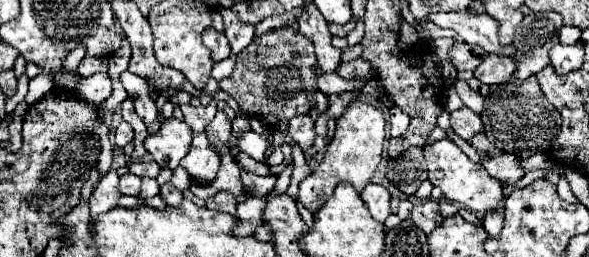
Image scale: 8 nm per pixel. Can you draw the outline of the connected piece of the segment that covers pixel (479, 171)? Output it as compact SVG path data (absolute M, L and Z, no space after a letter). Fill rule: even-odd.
M443 139L433 143L431 147L423 147L425 161L429 169L429 181L443 191L449 201L459 203L465 209L471 209L479 215L487 215L505 201L503 197L503 183L487 173L485 167L471 161L451 139Z

